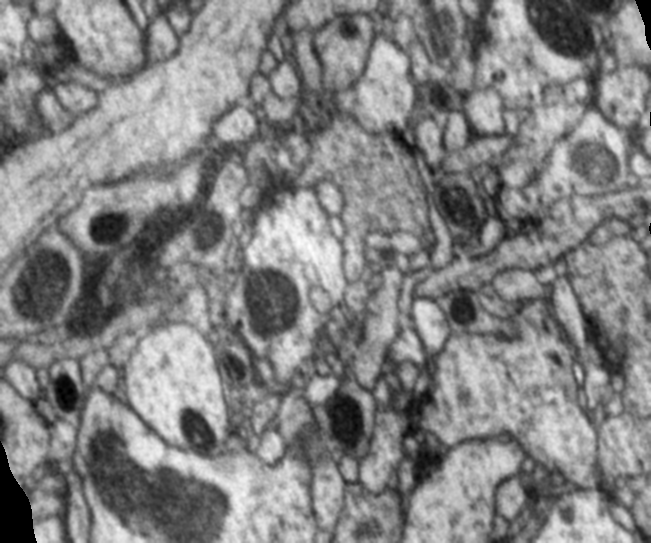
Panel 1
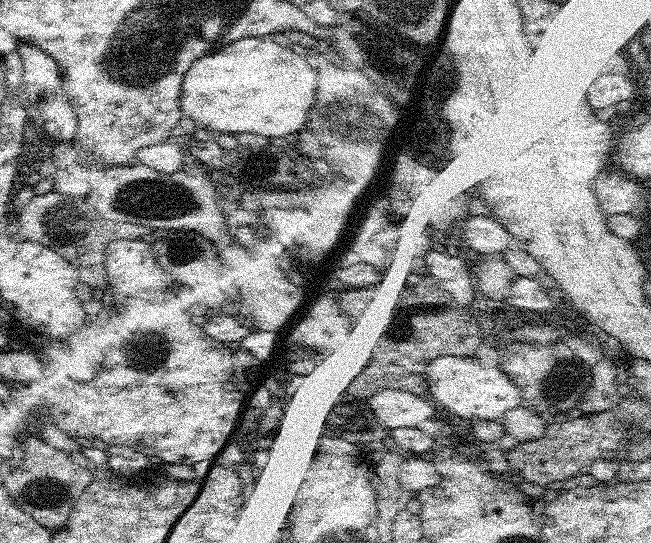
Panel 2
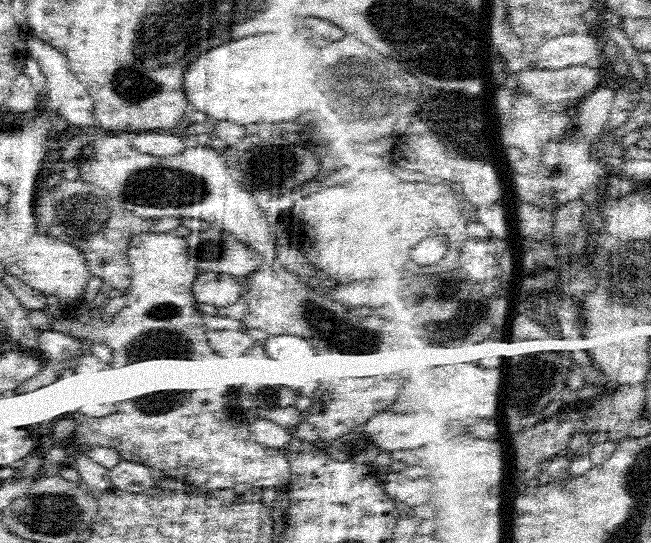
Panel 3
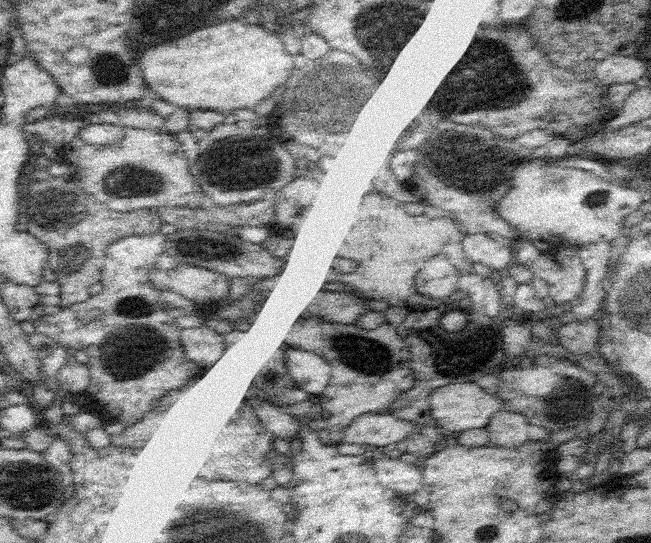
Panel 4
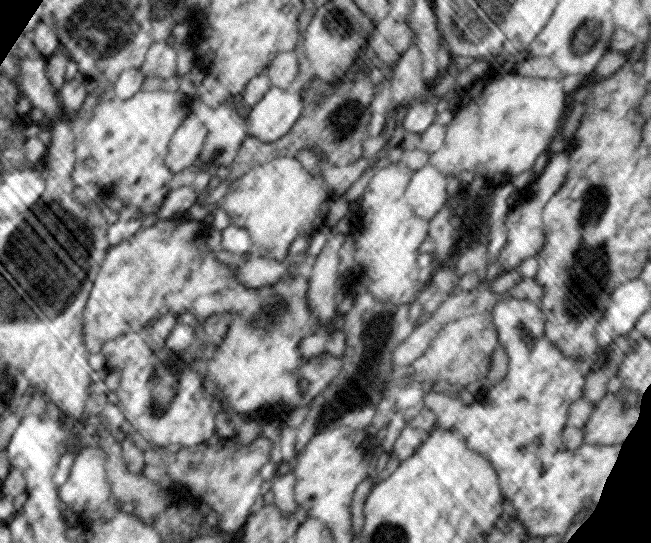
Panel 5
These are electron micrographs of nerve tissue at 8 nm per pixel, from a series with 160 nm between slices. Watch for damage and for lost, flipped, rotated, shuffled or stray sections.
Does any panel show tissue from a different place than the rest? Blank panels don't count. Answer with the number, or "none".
none

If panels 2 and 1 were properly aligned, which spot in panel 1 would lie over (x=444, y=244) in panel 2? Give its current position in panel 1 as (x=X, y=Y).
(x=267, y=158)

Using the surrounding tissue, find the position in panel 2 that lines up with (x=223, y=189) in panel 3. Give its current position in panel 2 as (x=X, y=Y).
(x=205, y=199)

